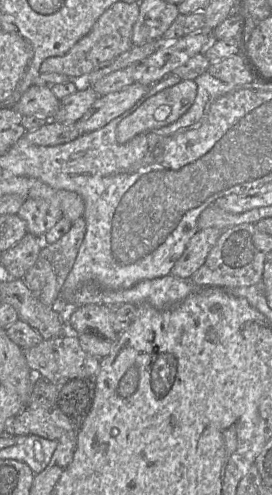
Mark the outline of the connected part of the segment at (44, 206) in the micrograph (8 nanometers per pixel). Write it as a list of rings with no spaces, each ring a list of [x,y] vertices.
[[[28,198],[18,212],[26,222],[27,233],[36,237],[43,236],[63,217],[58,204],[40,198]]]

